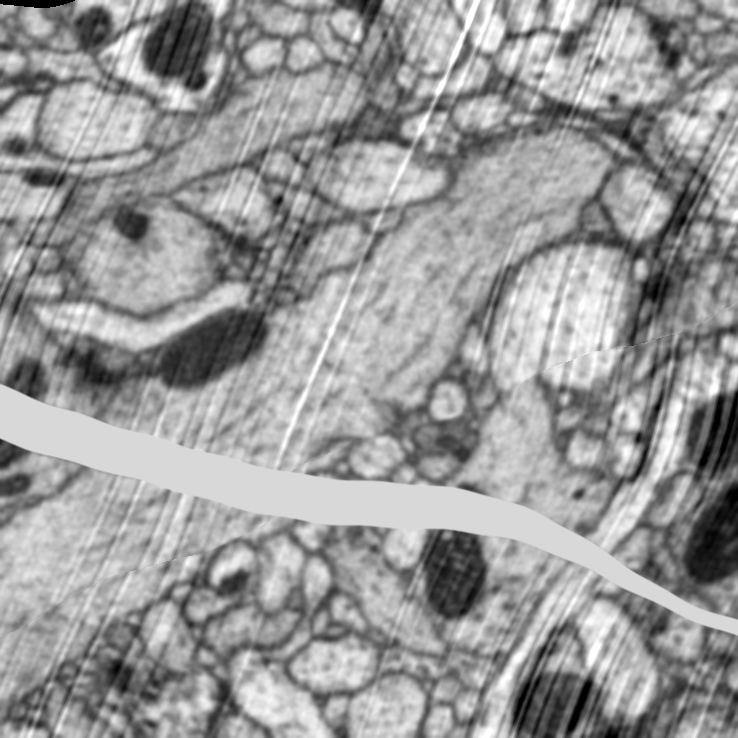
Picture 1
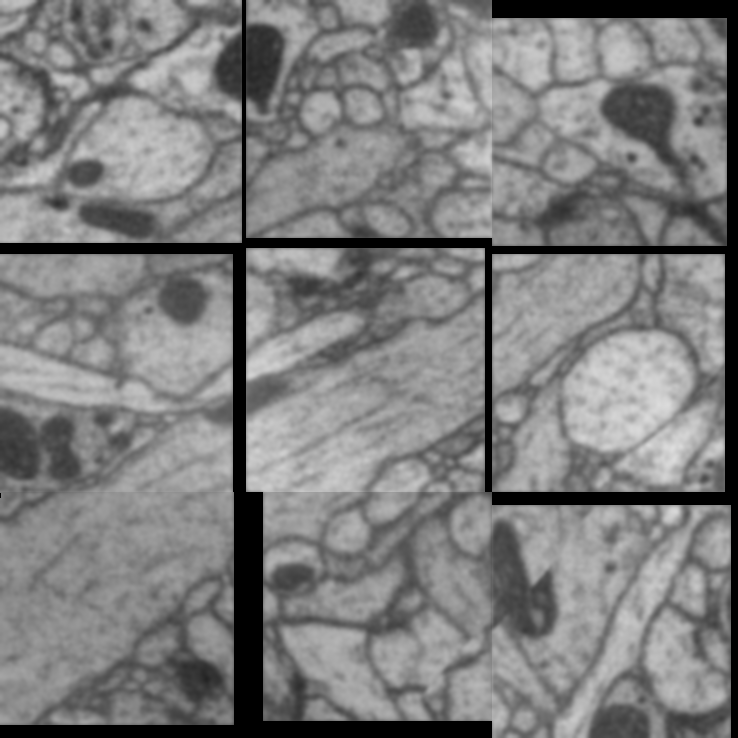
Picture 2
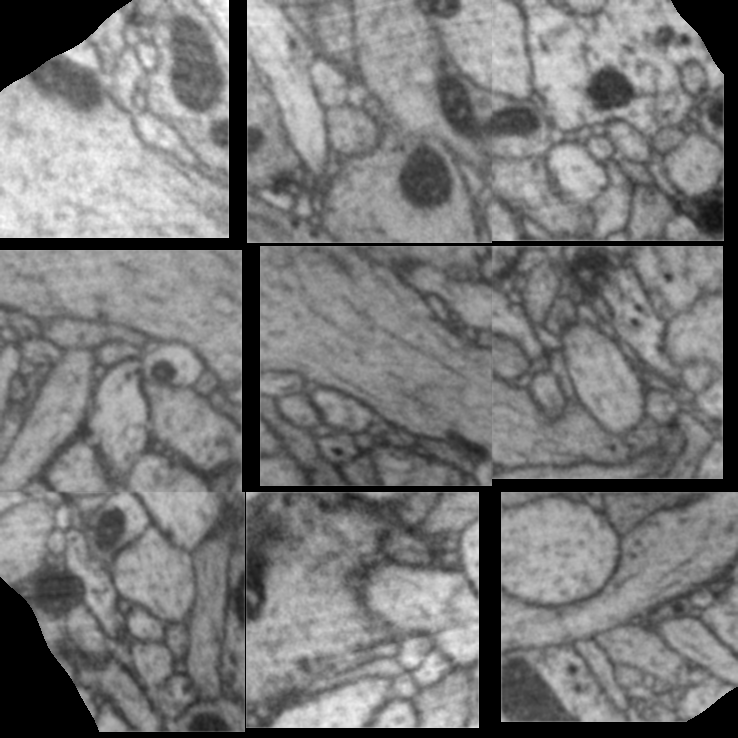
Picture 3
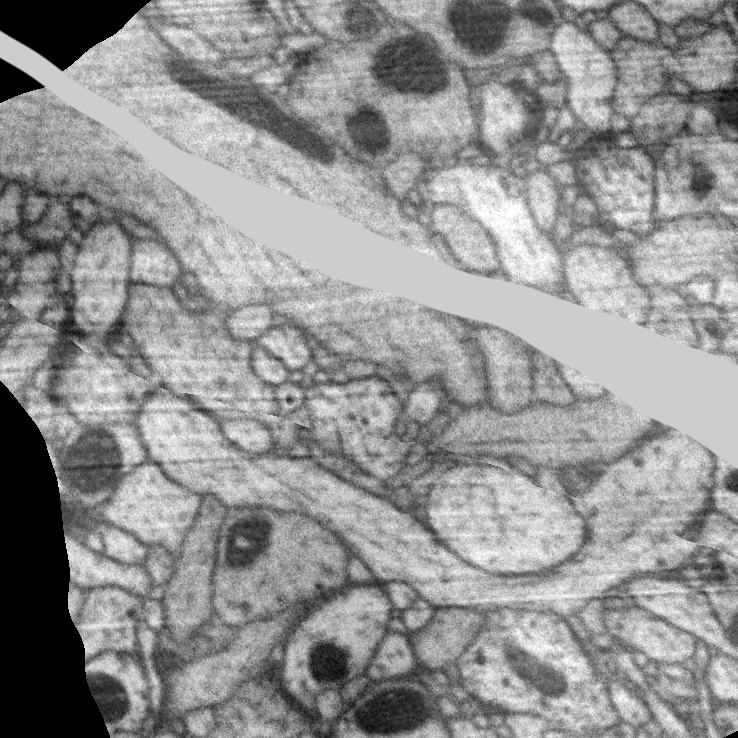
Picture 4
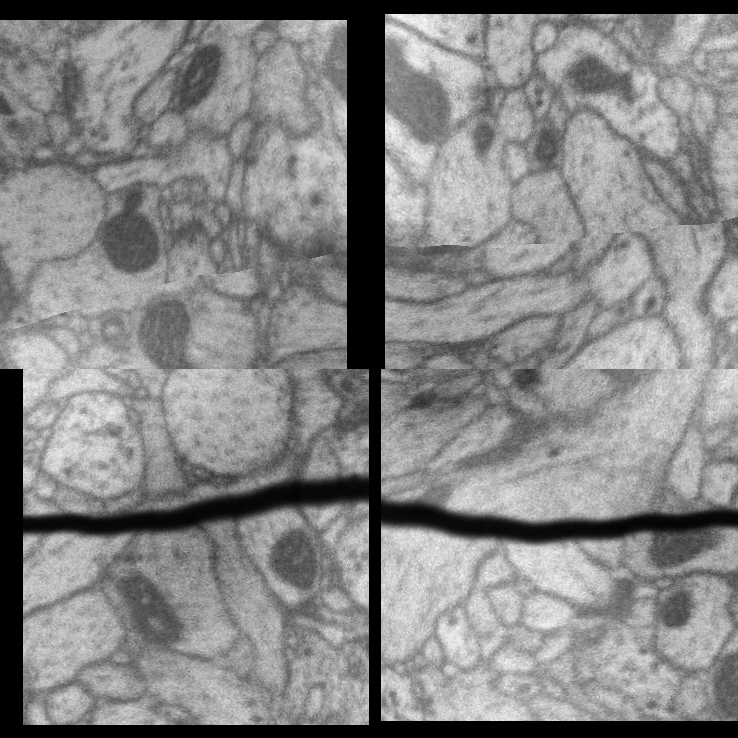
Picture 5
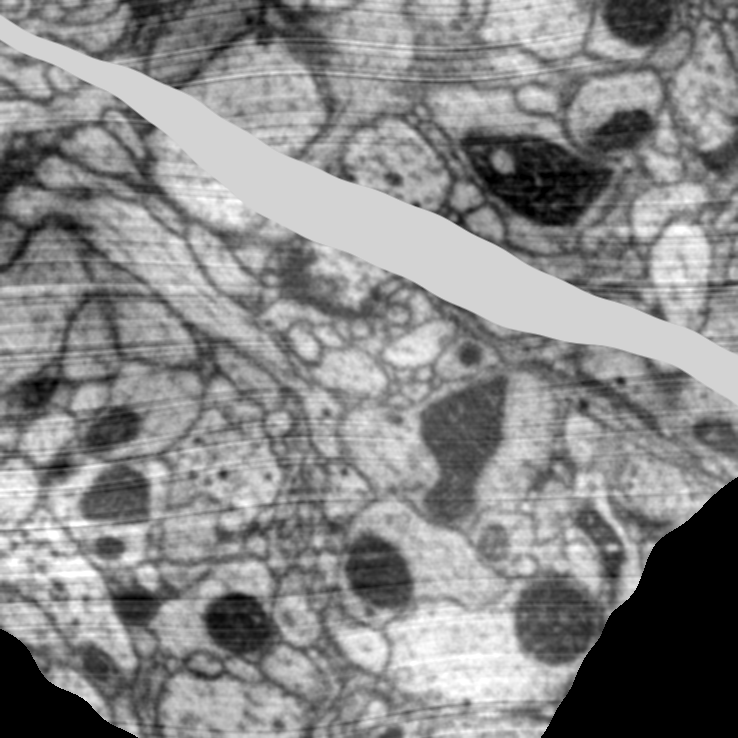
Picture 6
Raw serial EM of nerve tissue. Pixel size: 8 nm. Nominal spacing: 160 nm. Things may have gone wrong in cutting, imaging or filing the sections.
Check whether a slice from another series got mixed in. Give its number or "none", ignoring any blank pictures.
none

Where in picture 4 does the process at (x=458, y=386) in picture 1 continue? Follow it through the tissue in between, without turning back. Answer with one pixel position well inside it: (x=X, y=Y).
(x=424, y=401)

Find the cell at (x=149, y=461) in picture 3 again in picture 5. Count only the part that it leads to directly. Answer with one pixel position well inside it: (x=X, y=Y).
(x=607, y=180)

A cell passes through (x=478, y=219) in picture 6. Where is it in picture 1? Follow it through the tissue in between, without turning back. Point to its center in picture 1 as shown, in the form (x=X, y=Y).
(x=374, y=459)

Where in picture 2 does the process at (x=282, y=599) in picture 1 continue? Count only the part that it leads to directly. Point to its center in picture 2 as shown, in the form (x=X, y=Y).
(x=348, y=535)

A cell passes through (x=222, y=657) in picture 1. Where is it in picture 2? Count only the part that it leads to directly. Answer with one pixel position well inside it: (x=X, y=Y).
(x=335, y=601)

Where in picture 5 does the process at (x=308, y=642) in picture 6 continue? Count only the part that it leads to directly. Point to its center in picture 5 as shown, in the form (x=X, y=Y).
(x=168, y=128)

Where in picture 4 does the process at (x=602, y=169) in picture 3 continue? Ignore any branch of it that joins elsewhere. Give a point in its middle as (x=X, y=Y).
(x=589, y=70)

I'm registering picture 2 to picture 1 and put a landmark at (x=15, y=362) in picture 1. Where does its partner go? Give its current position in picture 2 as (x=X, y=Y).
(x=54, y=417)

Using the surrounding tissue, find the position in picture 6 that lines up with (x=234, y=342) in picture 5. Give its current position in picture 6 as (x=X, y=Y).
(x=386, y=445)

